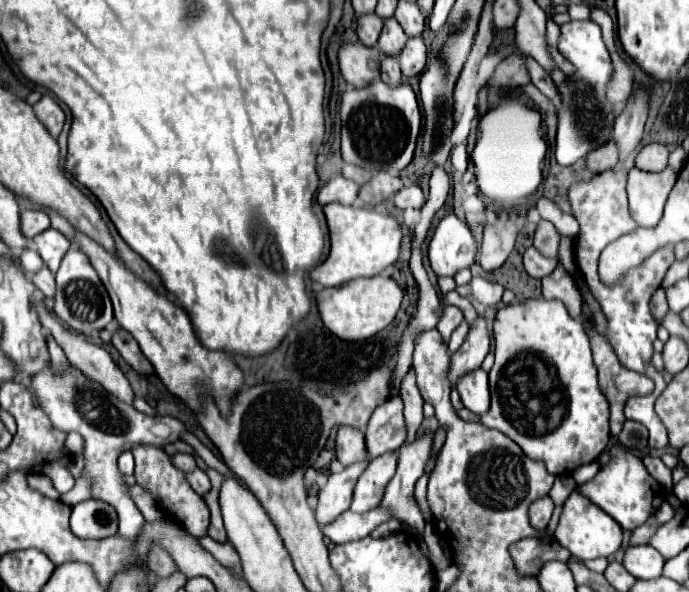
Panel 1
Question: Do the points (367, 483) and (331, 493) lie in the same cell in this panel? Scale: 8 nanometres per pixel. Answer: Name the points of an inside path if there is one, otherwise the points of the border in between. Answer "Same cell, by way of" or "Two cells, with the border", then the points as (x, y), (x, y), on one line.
Two cells, with the border (350, 509), (356, 482), (358, 481), (358, 478), (362, 475), (362, 472), (364, 472), (364, 470), (368, 467), (368, 462)

